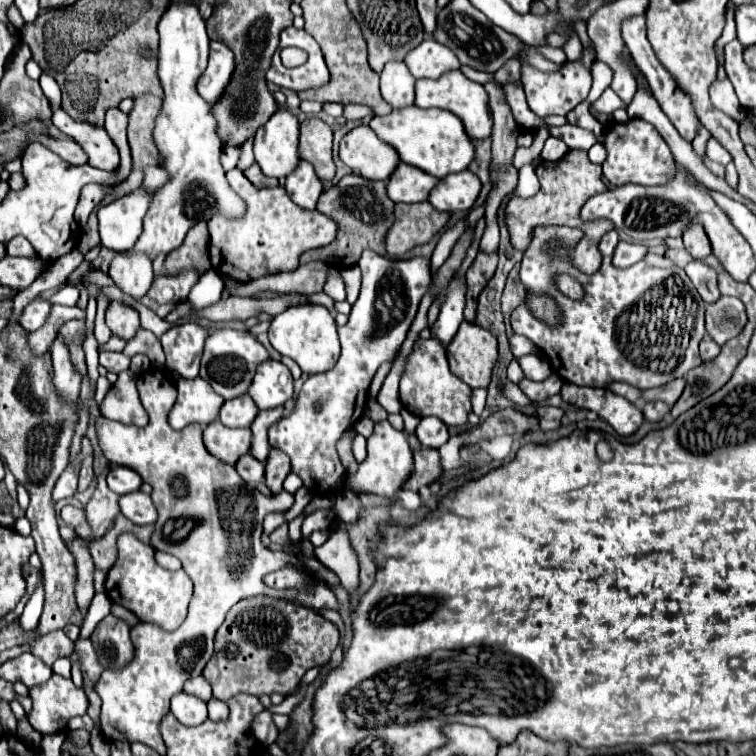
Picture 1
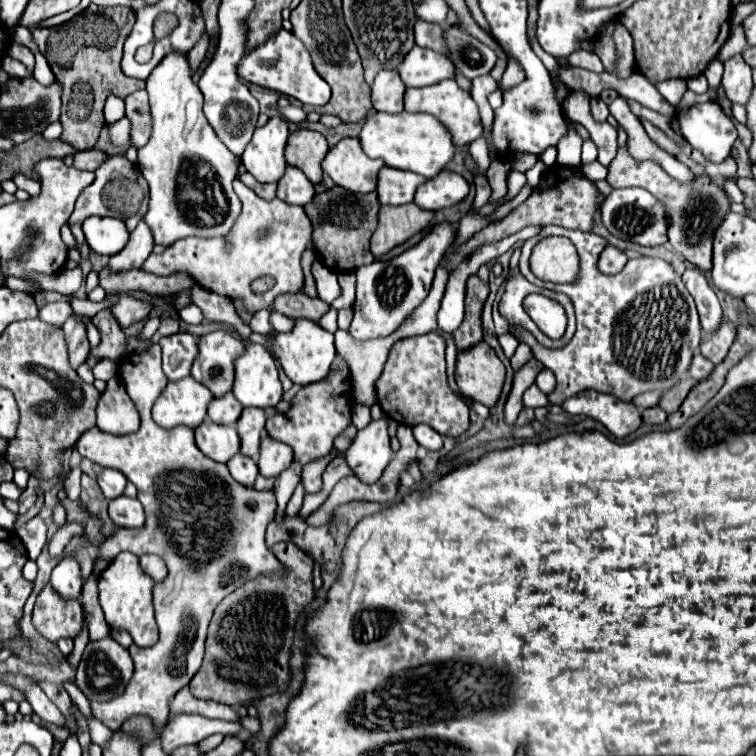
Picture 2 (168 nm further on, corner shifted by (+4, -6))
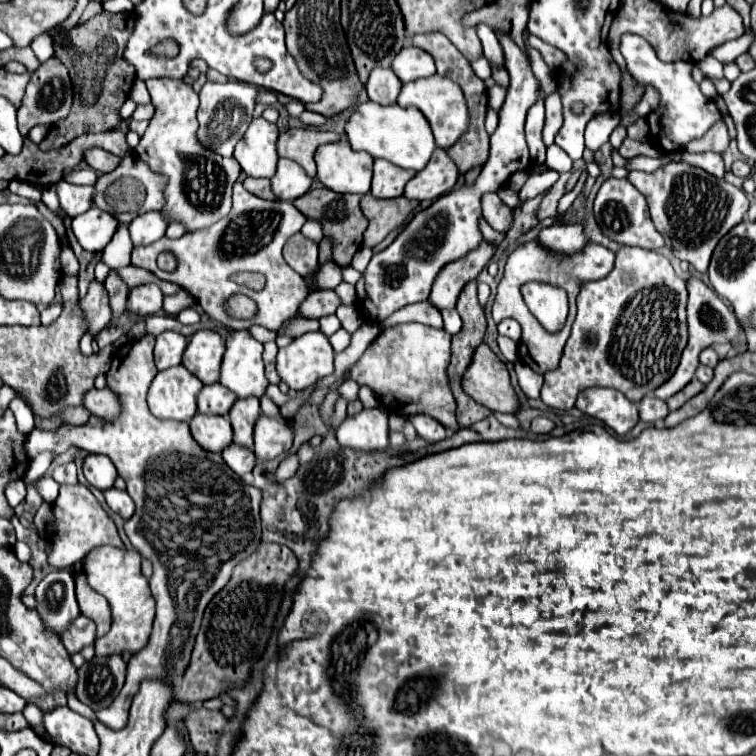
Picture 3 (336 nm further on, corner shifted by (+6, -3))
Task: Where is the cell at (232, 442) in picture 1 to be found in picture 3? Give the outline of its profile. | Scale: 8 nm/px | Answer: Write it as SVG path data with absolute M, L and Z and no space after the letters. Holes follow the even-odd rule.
M196 413L190 421L190 431L198 445L210 453L222 453L228 445L232 445L234 439L230 421L216 415Z

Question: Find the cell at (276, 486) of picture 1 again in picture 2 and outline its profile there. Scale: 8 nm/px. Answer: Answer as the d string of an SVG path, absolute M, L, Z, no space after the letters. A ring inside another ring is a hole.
M264 434L260 442L260 460L258 460L258 468L262 476L266 478L278 476L282 470L286 470L292 464L292 460L294 460L294 452L288 444L282 444Z

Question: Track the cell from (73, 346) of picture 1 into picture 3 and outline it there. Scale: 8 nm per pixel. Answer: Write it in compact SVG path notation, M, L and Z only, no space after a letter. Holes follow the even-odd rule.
M110 273L104 281L104 287L108 291L110 297L110 309L112 309L112 323L118 321L118 317L124 313L126 309L126 297L128 297L128 287L124 285L124 281L120 281L116 277L116 273Z

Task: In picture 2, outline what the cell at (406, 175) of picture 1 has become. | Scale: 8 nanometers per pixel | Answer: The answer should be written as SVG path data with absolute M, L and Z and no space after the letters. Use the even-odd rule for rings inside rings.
M384 166L378 172L378 188L376 188L378 200L380 204L392 204L392 206L408 204L414 200L414 192L422 182L426 182L426 178L420 174Z

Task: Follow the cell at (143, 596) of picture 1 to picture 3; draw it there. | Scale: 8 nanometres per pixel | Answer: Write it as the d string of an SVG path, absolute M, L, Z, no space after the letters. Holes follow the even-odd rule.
M108 545L92 549L84 559L84 573L90 587L102 597L106 597L112 611L110 631L102 639L96 639L96 655L112 655L122 651L136 653L150 639L154 621L154 599L148 587L148 579L140 571L140 561L142 557L138 551Z

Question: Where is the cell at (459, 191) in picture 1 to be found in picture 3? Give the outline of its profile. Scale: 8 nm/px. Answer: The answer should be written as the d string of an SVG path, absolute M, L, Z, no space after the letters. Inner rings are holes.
M438 149L428 165L408 181L404 189L404 197L416 201L436 201L438 197L450 193L458 181L458 167L450 161L450 157Z

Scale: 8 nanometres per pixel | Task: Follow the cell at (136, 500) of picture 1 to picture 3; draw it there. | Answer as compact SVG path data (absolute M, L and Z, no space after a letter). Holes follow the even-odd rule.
M114 487L114 489L104 491L104 497L106 497L108 507L110 507L114 513L118 513L124 521L126 521L126 519L130 519L130 517L134 515L136 505L134 505L132 497L130 497L126 491L118 491L118 489Z

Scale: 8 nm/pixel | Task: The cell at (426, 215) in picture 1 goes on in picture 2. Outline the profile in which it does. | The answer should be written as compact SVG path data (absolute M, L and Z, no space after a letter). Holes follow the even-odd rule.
M416 204L382 206L378 212L378 228L370 240L370 252L378 258L390 248L402 244L416 232L424 230L434 218L434 212L422 210Z

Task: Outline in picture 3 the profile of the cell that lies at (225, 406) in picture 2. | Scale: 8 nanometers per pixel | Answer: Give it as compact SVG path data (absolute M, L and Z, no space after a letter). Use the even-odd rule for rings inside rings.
M206 385L200 395L198 395L198 411L206 413L206 415L220 415L226 417L228 411L232 409L232 405L236 403L236 395L226 389L224 385Z

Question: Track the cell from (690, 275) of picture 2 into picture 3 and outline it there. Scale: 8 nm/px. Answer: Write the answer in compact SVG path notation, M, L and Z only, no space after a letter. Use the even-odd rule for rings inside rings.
M688 275L688 333L690 333L690 339L688 339L688 345L682 353L682 359L680 359L680 365L676 369L676 373L670 377L670 381L666 381L660 389L654 391L654 395L658 399L668 399L672 397L674 393L678 393L682 387L686 387L688 383L694 377L694 371L696 371L699 365L699 355L702 349L714 345L714 343L734 343L742 325L738 323L736 315L726 307L726 303L714 293L714 289L710 289L708 285L704 285L698 277L694 275Z

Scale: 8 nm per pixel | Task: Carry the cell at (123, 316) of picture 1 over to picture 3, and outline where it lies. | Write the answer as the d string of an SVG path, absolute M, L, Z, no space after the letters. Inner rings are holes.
M158 285L134 287L134 289L130 289L126 309L140 315L140 317L148 317L148 315L154 315L162 309L162 297L164 295L160 293Z

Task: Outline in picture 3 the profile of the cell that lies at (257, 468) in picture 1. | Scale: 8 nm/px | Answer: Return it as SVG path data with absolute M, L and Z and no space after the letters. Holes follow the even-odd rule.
M232 443L228 449L222 451L222 459L226 461L226 465L236 473L236 475L246 475L254 469L256 465L256 455L252 449L244 449L236 443Z

